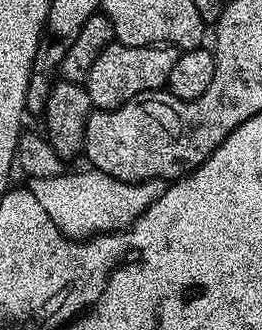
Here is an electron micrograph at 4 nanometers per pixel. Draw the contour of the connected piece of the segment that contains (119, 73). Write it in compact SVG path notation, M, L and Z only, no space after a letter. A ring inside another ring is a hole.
M117 41L108 44L100 53L100 57L96 57L84 84L91 104L97 110L111 111L132 101L132 97L149 91L163 90L179 54L179 48L169 45L133 47Z

